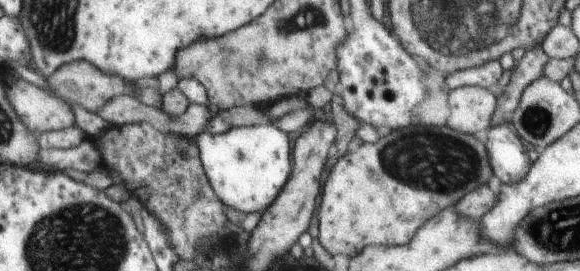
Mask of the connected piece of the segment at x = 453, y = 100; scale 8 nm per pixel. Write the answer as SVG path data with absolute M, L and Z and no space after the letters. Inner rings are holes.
M464 86L449 89L446 126L467 135L487 130L496 107L496 98L486 87Z

